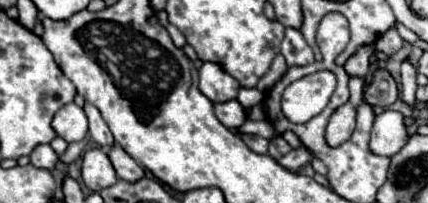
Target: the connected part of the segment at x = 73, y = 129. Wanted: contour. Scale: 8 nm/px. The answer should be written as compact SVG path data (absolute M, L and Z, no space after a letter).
M70 102L54 114L52 128L66 142L80 142L88 134L88 118L80 106Z

